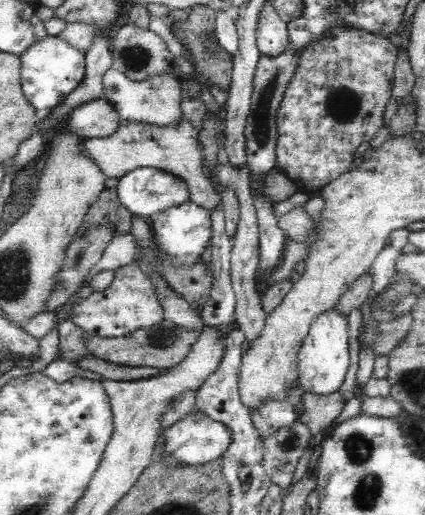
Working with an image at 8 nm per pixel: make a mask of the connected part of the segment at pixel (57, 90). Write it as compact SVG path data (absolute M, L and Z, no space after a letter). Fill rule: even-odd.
M60 34L47 35L30 44L19 56L21 86L28 102L41 114L61 103L86 76L85 53L68 44Z

